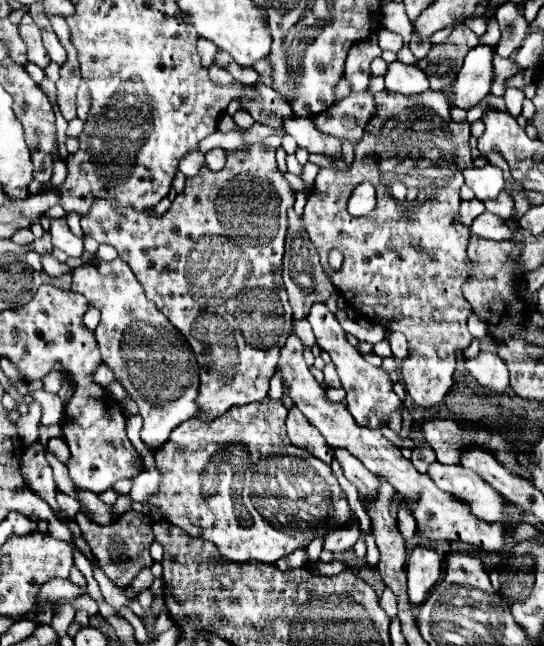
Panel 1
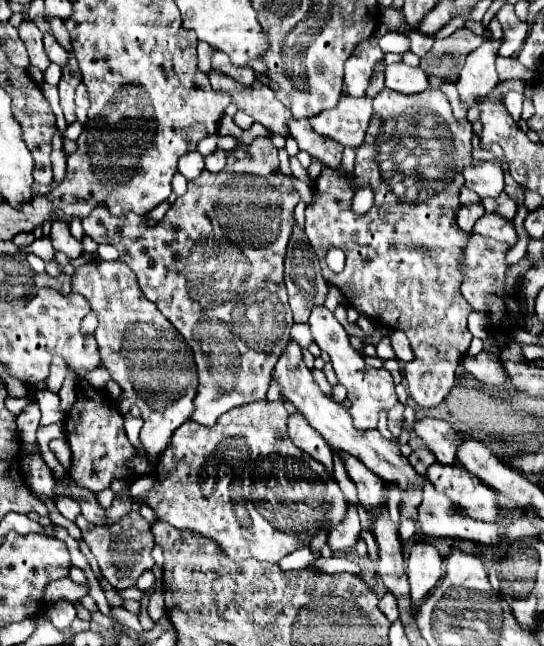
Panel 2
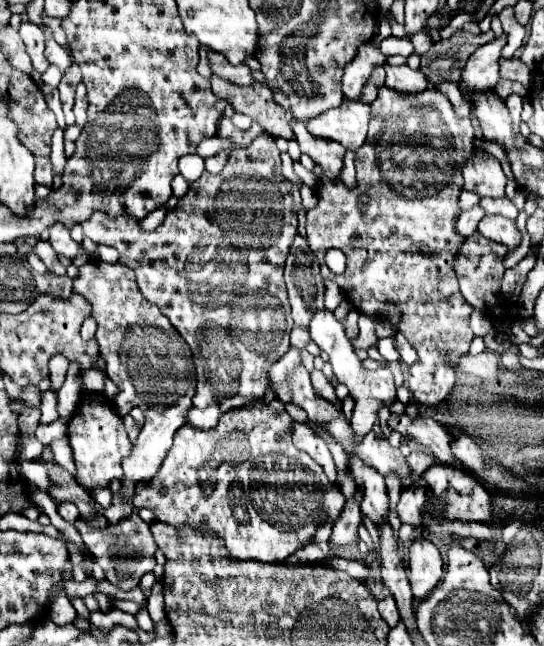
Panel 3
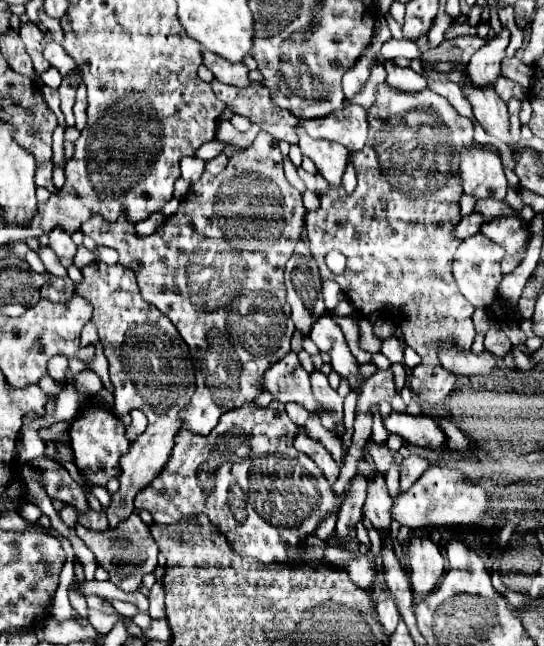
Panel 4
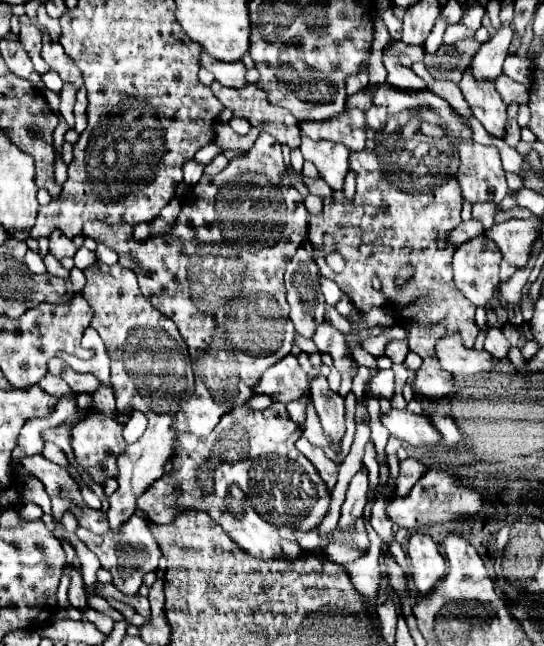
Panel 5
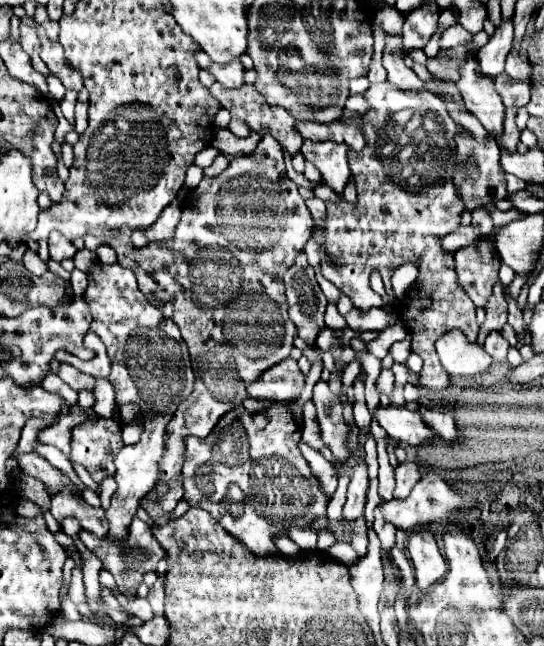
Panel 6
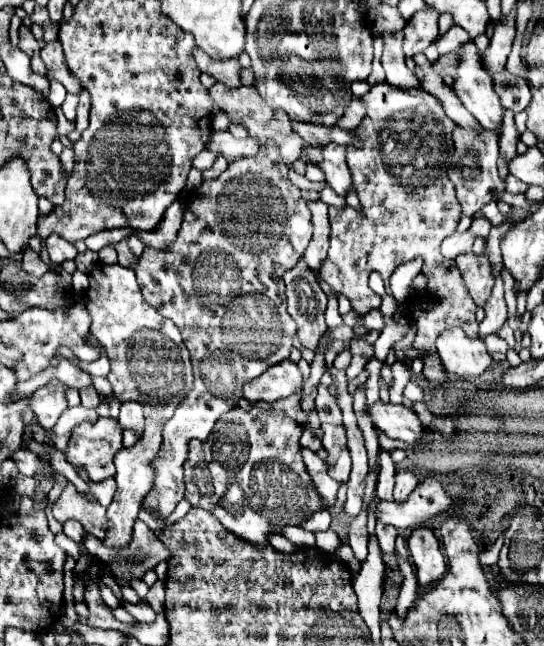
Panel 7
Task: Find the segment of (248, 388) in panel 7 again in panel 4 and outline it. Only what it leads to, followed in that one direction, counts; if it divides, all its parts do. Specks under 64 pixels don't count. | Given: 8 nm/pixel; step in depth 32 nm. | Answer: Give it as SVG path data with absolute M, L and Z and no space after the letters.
M290 350L280 362L266 370L264 388L270 390L278 402L296 402L310 414L320 416L320 408L316 408L316 400L312 400L312 386L308 376L310 374L302 368L298 354Z

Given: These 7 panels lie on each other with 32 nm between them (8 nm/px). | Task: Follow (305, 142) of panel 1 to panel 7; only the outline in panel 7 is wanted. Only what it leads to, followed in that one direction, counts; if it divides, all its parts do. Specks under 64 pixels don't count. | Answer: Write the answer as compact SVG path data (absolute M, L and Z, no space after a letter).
M326 144L322 146L322 162L318 164L326 176L328 186L338 194L344 196L346 190L352 186L350 170L346 164L346 148L340 144Z

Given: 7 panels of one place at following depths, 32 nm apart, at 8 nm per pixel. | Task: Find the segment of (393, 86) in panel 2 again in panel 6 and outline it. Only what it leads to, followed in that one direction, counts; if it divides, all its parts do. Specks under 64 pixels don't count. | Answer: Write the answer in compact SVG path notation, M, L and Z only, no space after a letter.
M388 36L384 48L384 68L388 72L388 82L398 86L400 90L422 90L424 82L404 66L402 58L394 54L394 46L400 46L400 36Z

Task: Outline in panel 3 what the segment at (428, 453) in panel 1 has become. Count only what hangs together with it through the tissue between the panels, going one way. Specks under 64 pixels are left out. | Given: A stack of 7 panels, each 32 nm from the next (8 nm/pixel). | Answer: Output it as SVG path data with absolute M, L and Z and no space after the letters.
M412 452L412 454L406 458L406 464L410 466L411 473L407 481L401 481L402 488L409 488L420 478L420 474L424 474L426 468L432 466L434 462L436 462L436 458L434 458L432 454L426 454L426 452Z

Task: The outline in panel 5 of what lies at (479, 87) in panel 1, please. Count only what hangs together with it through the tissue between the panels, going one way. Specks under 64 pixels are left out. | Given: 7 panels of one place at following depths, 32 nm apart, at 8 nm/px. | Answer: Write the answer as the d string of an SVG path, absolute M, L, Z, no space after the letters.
M502 26L496 32L496 36L492 36L486 44L480 46L480 50L470 62L476 80L496 80L502 74L502 62L508 54L510 40L512 40L512 28Z

